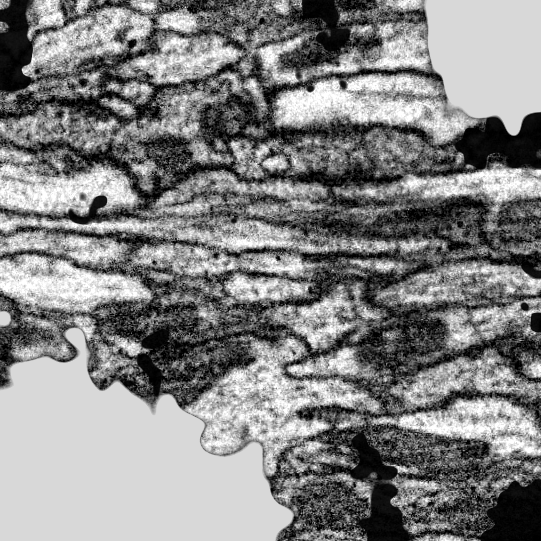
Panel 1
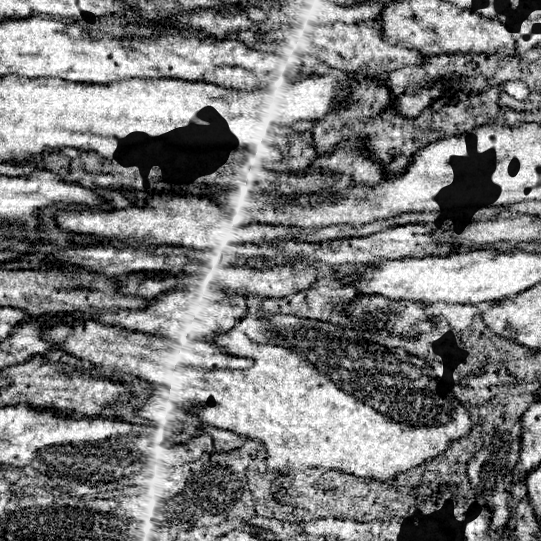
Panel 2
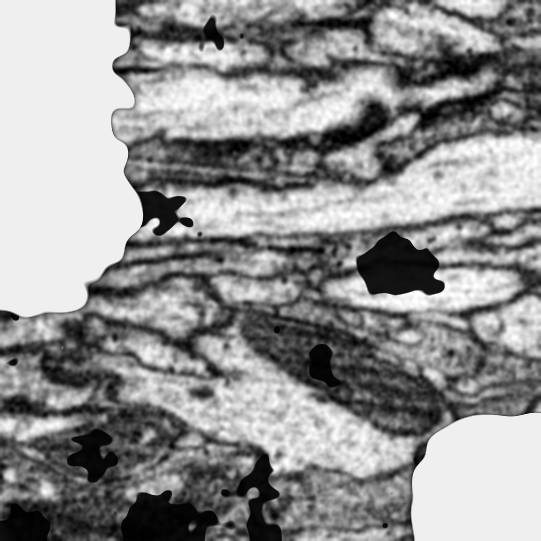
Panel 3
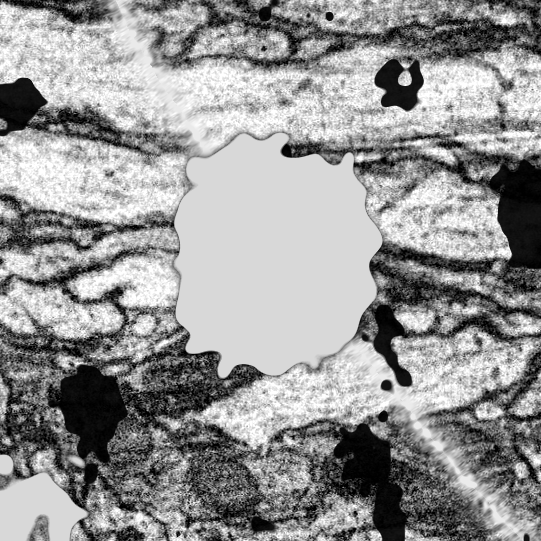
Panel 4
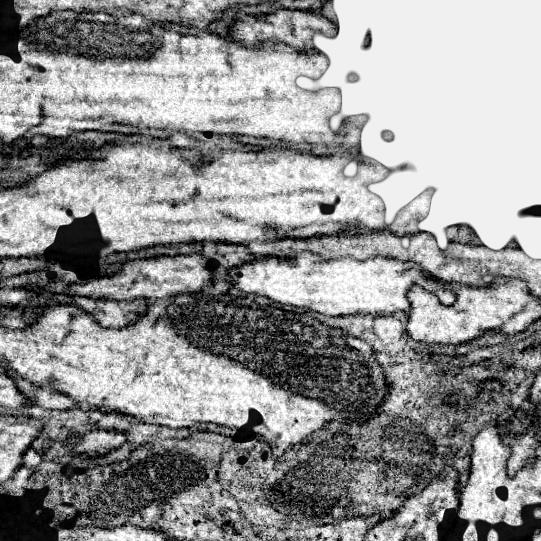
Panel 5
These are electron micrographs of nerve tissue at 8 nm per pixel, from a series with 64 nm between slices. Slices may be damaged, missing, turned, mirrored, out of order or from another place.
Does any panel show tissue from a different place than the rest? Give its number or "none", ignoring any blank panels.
none

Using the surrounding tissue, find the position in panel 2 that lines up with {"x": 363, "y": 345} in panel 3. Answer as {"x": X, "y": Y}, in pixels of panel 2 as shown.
{"x": 366, "y": 335}

